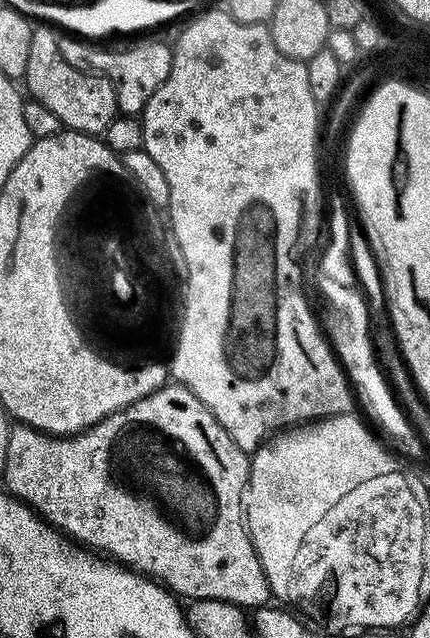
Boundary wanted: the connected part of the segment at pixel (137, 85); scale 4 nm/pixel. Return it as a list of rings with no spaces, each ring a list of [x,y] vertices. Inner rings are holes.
[[[74,34],[58,37],[58,49],[60,54],[64,54],[64,62],[110,81],[119,113],[137,117],[144,110],[148,98],[152,98],[152,94],[156,94],[156,90],[160,90],[168,78],[174,57],[171,45],[162,40],[138,40],[135,44],[118,44],[115,48],[105,48],[102,44],[105,43],[91,42]]]

